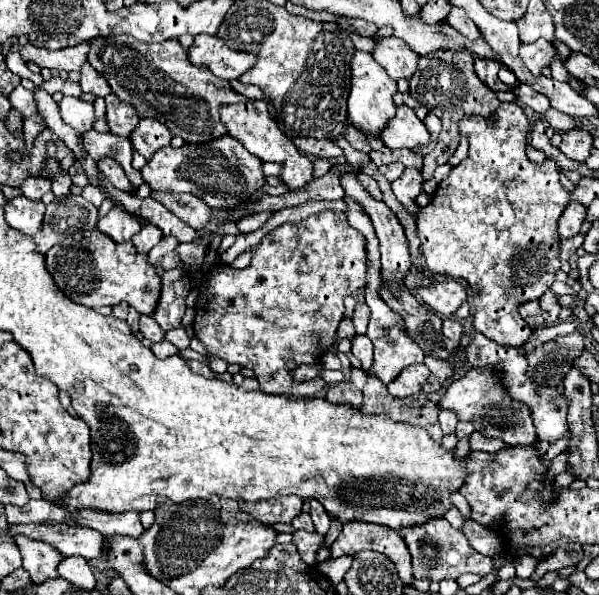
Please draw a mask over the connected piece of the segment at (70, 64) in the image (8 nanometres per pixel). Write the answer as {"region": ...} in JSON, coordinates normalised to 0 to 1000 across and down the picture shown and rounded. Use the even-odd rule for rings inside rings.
{"region":[[[27,71],[27,81],[40,104],[60,104],[67,114],[80,118],[134,118],[144,104],[147,74],[130,74],[104,84],[80,84],[80,81],[60,81],[53,74],[33,74]]]}

